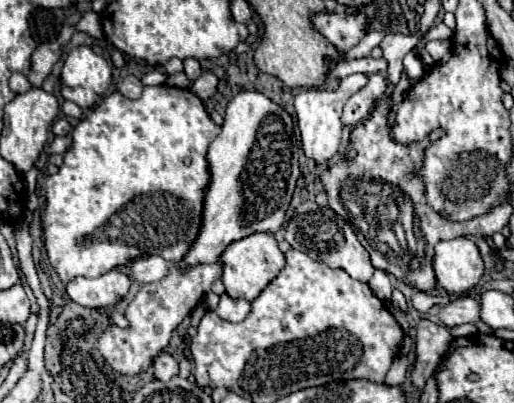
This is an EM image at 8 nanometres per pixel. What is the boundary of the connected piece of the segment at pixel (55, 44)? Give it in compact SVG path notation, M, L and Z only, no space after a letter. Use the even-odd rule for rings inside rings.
M66 25L66 27L62 27L56 41L44 43L34 51L34 55L32 55L32 71L28 75L28 81L30 81L32 87L42 87L42 81L52 73L52 67L60 61L64 47L70 43L74 33L76 33L74 25Z

